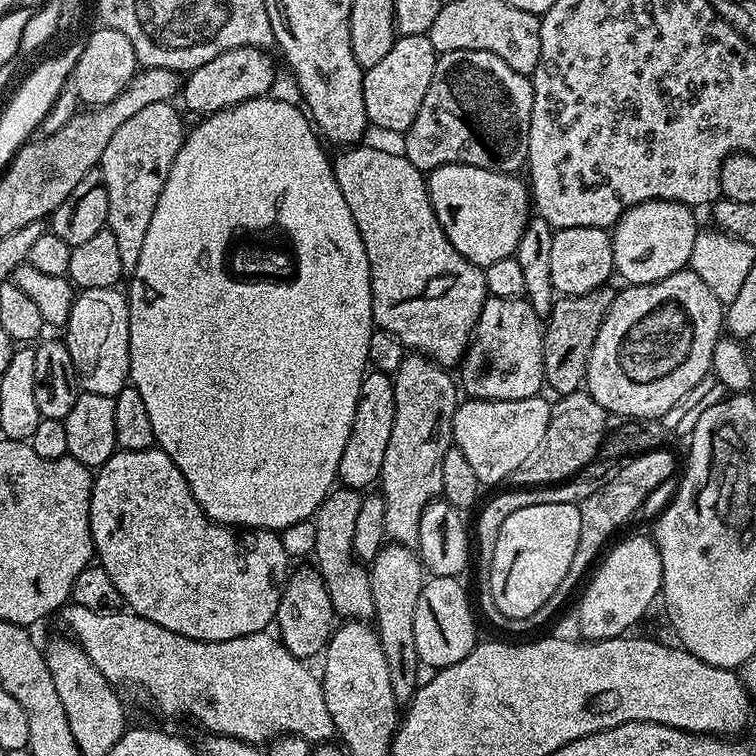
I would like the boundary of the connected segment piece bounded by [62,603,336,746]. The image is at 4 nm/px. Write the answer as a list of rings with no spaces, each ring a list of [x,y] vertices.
[[[69,603],[63,609],[64,624],[69,628],[71,639],[79,644],[82,651],[89,656],[90,662],[97,667],[98,670],[106,677],[113,686],[124,688],[137,688],[158,711],[164,716],[185,716],[188,720],[193,720],[196,724],[201,724],[205,728],[205,733],[215,734],[217,736],[229,736],[230,738],[238,738],[247,744],[257,746],[267,745],[276,739],[277,736],[285,734],[290,736],[301,736],[303,740],[307,740],[313,746],[319,746],[325,742],[331,741],[336,736],[336,727],[330,718],[330,710],[326,710],[326,698],[324,691],[320,685],[321,677],[316,676],[308,669],[309,665],[305,661],[299,660],[294,654],[290,654],[290,650],[286,650],[286,646],[275,635],[271,636],[271,631],[265,630],[255,632],[254,634],[246,634],[242,638],[230,638],[222,642],[210,642],[209,640],[195,640],[194,638],[186,638],[182,634],[174,634],[174,630],[166,630],[166,626],[158,626],[154,622],[150,622],[146,618],[137,616],[131,610],[123,610],[124,612],[116,612],[120,610],[109,610],[99,612],[98,610],[86,610],[86,606],[78,606]]]

